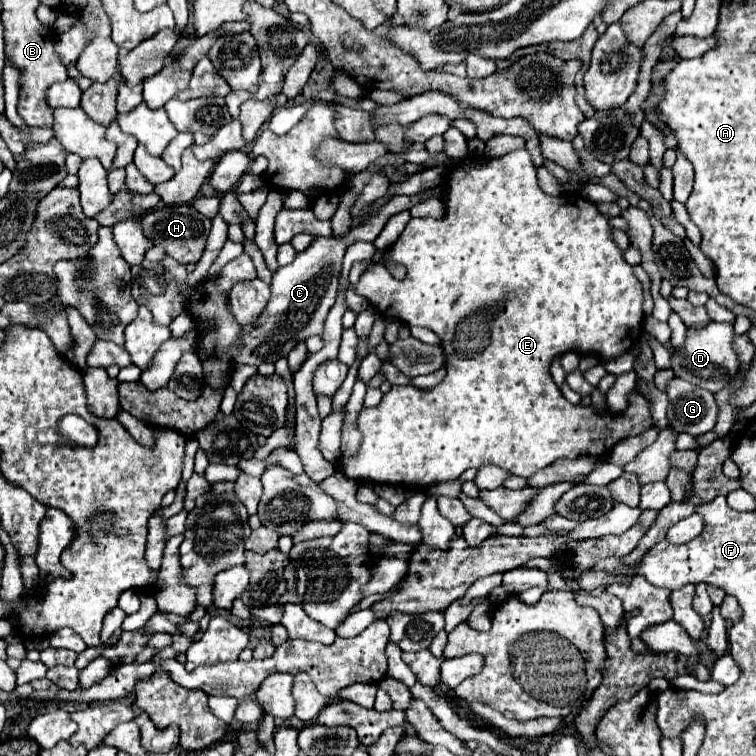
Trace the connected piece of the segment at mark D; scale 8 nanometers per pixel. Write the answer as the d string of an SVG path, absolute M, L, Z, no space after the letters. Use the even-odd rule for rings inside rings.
M710 321L704 327L688 327L686 341L680 349L674 349L670 343L666 345L666 349L670 351L670 363L672 363L674 375L688 383L700 385L702 389L708 389L712 393L720 391L724 385L728 385L732 377L736 377L740 367L738 355L732 349L732 339L734 339L734 331L730 323Z

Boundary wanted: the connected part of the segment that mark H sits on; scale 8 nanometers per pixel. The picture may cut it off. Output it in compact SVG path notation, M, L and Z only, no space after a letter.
M172 205L148 213L142 219L142 229L144 235L154 245L160 245L172 259L180 261L182 265L188 265L188 263L198 263L204 253L206 237L210 233L210 219L200 215L192 205Z

